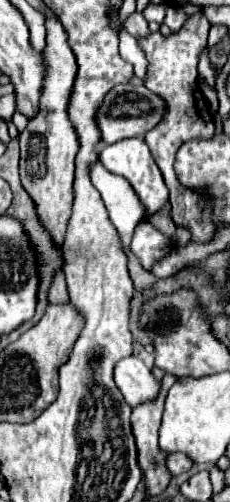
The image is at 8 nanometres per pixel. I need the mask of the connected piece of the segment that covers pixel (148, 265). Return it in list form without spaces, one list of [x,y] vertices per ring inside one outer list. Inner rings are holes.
[[[142,220],[136,226],[134,238],[132,238],[132,252],[140,258],[142,266],[148,272],[156,262],[170,256],[172,250],[174,250],[172,242],[150,220]]]

